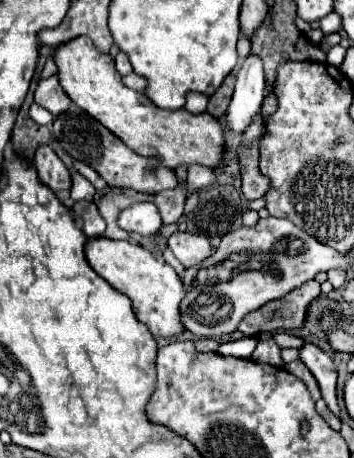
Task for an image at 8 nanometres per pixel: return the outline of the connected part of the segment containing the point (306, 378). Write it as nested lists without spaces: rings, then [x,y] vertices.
[[[293,360],[293,362],[285,364],[285,370],[291,372],[291,374],[295,374],[297,378],[301,378],[301,380],[305,382],[305,386],[307,386],[307,390],[311,392],[311,398],[313,398],[315,402],[321,398],[321,392],[319,392],[319,386],[317,386],[315,378],[311,376],[311,372],[307,370],[307,366],[305,366],[301,360]]]

